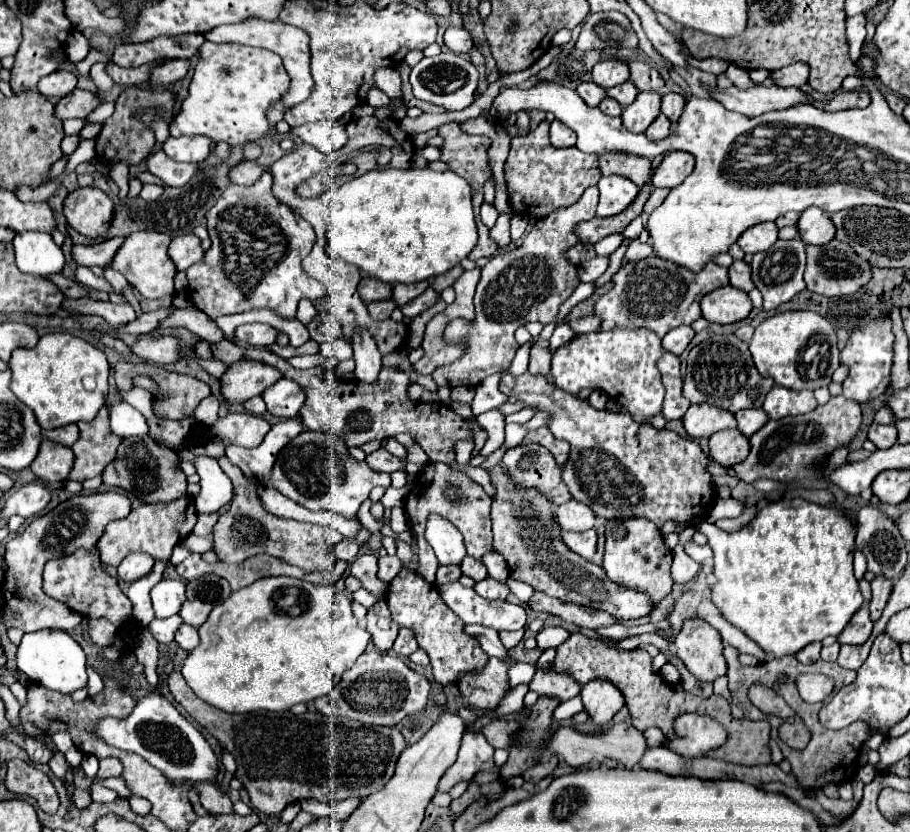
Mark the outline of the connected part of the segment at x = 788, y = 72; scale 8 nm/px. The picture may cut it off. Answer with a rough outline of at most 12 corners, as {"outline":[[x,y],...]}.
{"outline":[[793,63],[769,75],[777,87],[803,87],[805,63]]}

